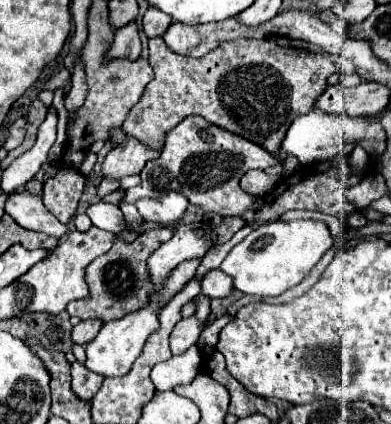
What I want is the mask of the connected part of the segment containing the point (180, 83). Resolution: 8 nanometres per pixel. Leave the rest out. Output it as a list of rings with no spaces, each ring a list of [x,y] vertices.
[[[152,37],[148,61],[154,69],[154,79],[148,83],[140,103],[130,109],[124,129],[156,151],[164,149],[168,131],[184,117],[200,115],[280,155],[282,139],[292,121],[314,109],[332,73],[344,73],[336,57],[320,45],[282,37],[228,41],[200,59],[178,55],[168,49],[162,37]]]

